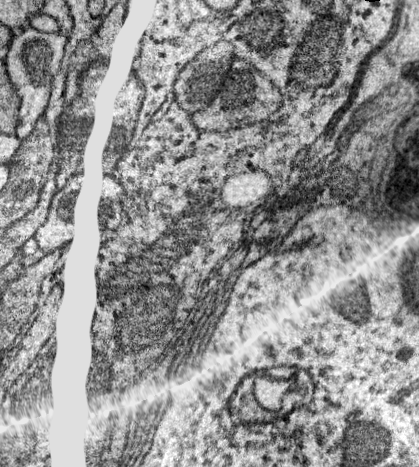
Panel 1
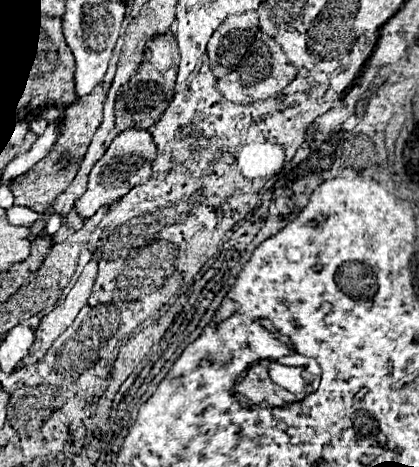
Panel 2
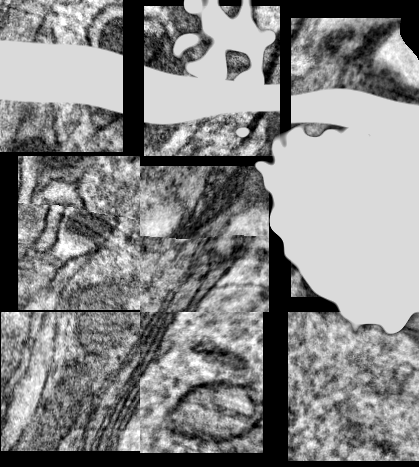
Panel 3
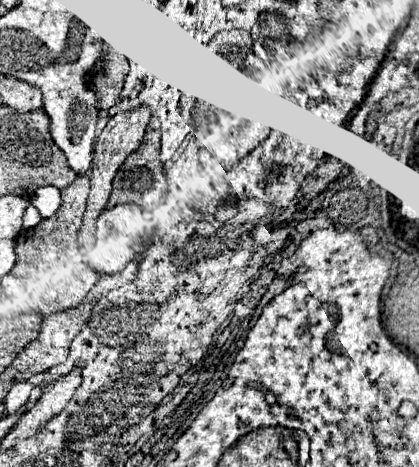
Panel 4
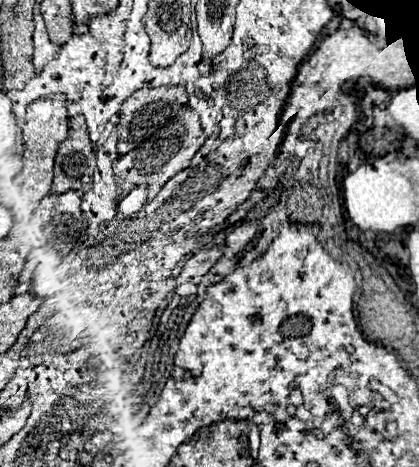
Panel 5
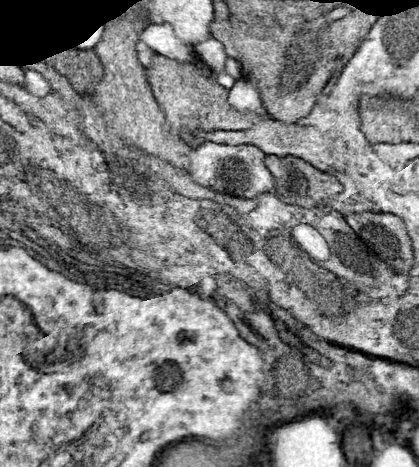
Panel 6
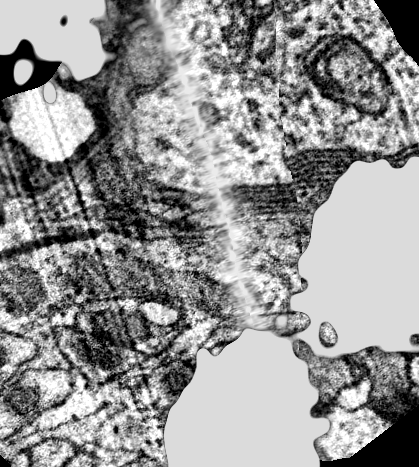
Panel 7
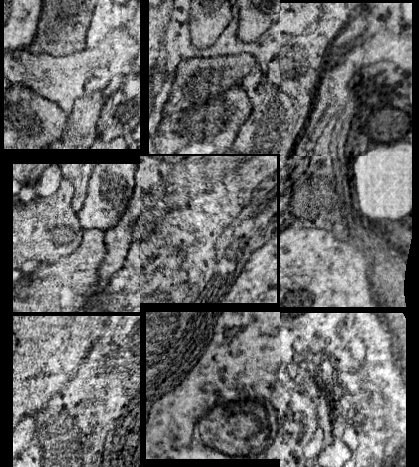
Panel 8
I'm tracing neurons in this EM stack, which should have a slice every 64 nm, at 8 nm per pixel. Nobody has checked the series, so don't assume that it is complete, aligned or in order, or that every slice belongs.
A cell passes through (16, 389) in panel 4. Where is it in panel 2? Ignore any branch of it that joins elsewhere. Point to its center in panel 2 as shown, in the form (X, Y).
(17, 344)

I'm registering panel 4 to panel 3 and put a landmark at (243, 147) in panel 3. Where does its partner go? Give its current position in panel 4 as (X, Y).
(324, 161)

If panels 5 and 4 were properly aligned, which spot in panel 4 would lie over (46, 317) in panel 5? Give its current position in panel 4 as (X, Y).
(109, 292)

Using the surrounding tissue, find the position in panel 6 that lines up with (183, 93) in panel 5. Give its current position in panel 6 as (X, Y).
(411, 265)

